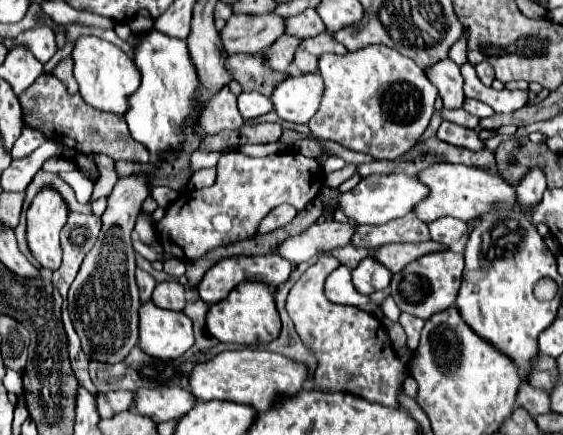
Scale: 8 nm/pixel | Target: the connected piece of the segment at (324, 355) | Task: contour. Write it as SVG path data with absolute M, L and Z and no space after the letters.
M319 252L317 262L295 282L287 298L287 312L301 340L319 360L313 388L323 392L349 392L383 406L399 408L397 390L407 378L407 370L397 358L383 324L371 314L359 312L359 308L333 304L323 296L323 280L337 266L337 258L329 252Z

